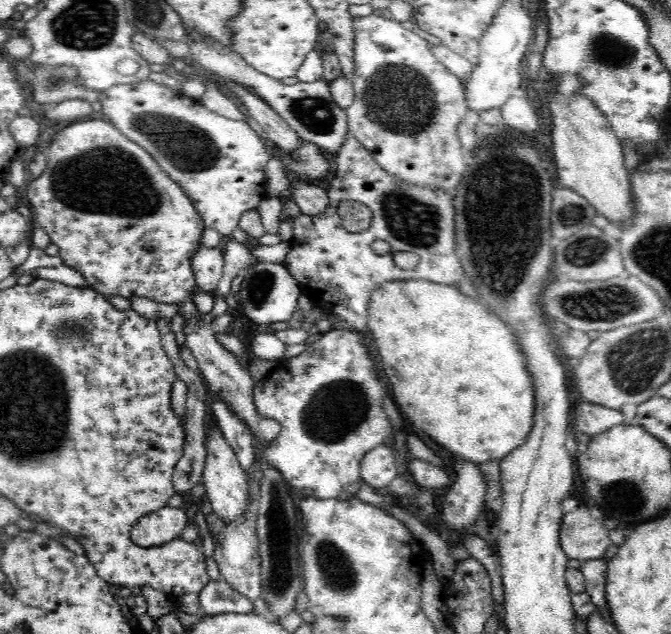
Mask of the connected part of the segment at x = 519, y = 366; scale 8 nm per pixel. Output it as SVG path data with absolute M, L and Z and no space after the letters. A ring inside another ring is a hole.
M392 280L392 282L384 282L376 290L372 290L367 313L367 329L374 334L371 340L376 341L379 347L378 352L381 355L378 360L379 367L384 378L392 384L389 393L401 414L404 414L402 416L405 416L406 423L410 428L426 432L434 442L444 446L455 457L459 456L462 460L471 461L478 466L491 462L491 460L502 460L526 440L533 425L534 408L536 408L534 406L534 386L526 372L526 360L520 352L520 346L516 344L516 336L512 334L512 330L506 328L506 324L500 318L496 318L492 312L488 312L482 304L478 304L474 297L462 294L456 285L436 284L430 280Z

